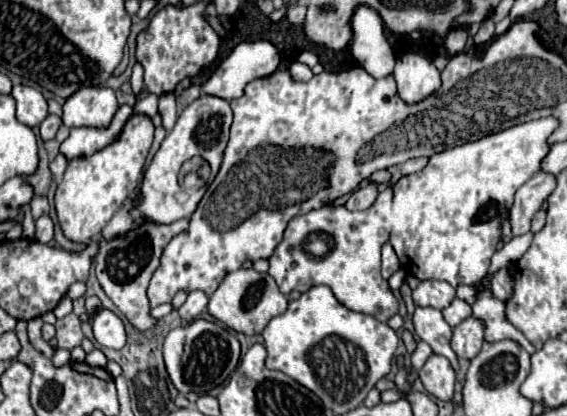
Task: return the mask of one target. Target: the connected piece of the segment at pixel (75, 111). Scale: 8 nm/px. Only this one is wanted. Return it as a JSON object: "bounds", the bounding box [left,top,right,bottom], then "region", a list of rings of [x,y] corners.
{"bounds":[63,87,119,127],"region":[[[81,87],[63,105],[67,127],[107,127],[119,107],[115,91],[109,87]]]}

